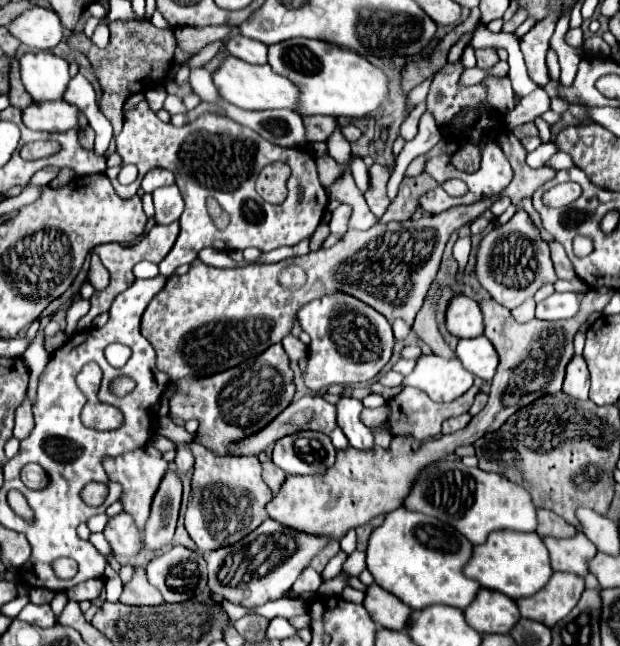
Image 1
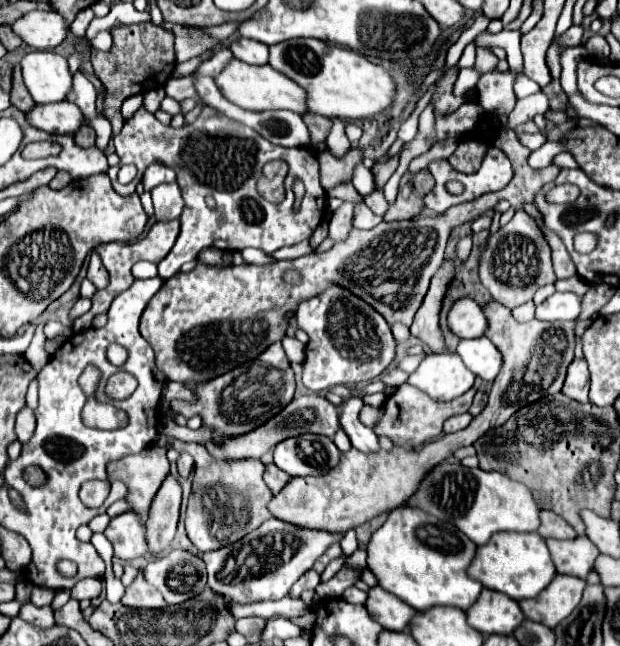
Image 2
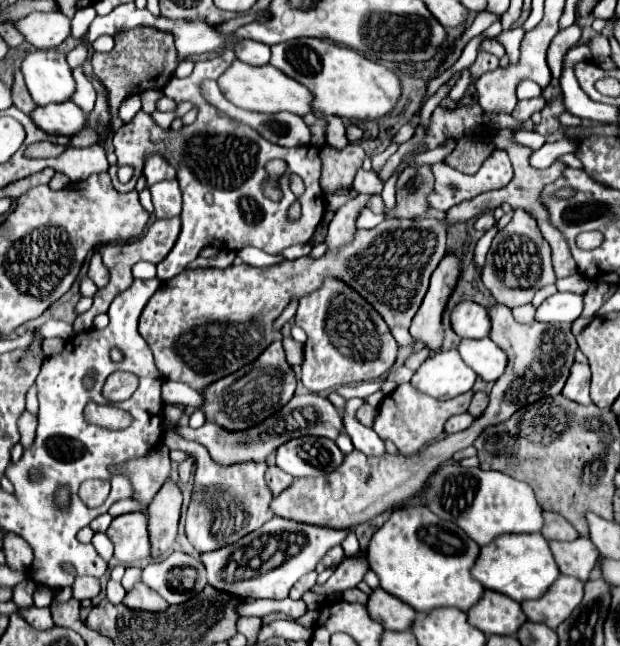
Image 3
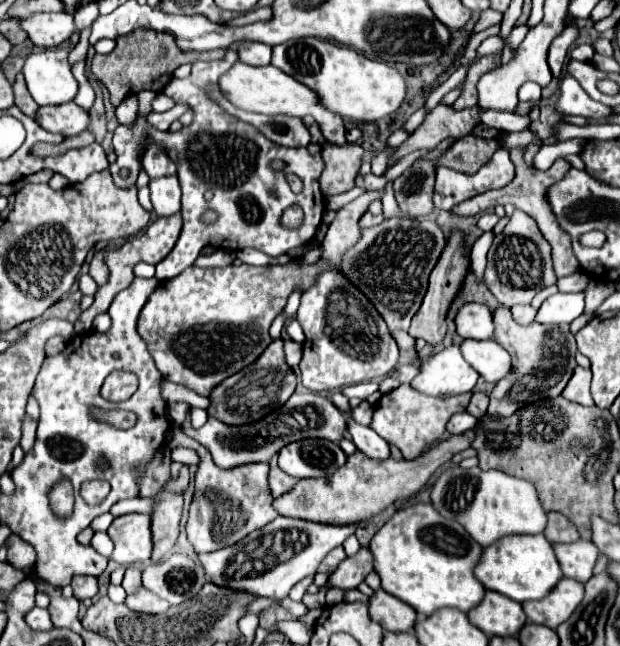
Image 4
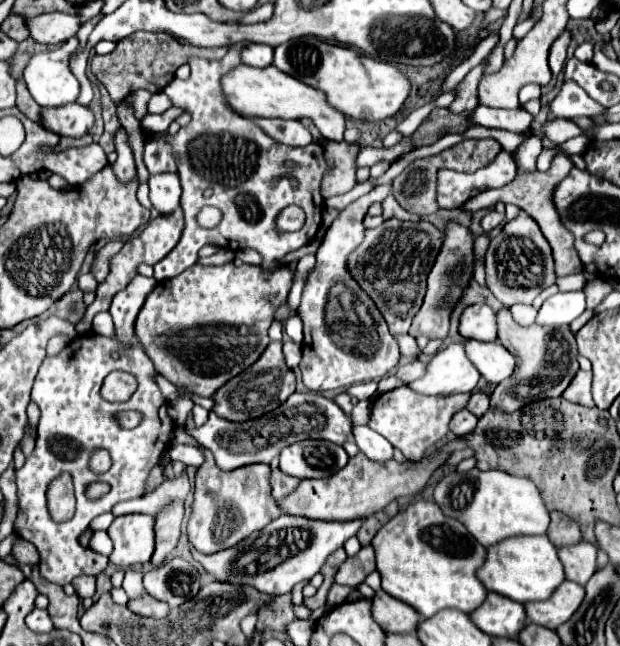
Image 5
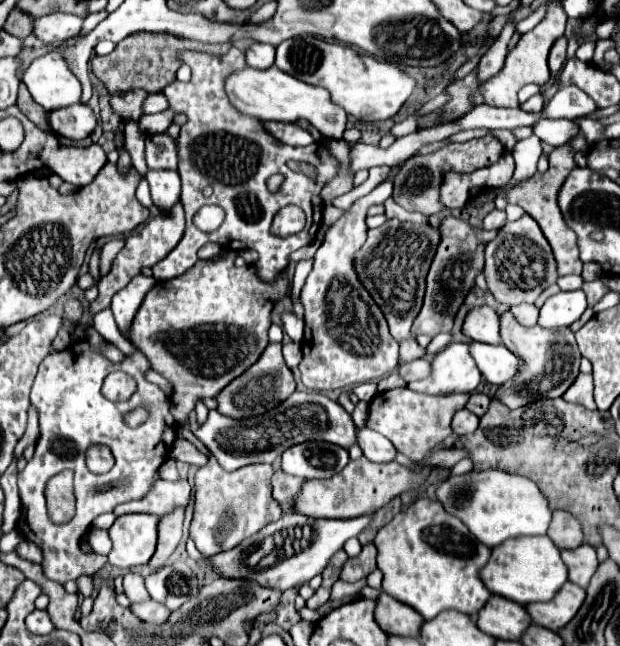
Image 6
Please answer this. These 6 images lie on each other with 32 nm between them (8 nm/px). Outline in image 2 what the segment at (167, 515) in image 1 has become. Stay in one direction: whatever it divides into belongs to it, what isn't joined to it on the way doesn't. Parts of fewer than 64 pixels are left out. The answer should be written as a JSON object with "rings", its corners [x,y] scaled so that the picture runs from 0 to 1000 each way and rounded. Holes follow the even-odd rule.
{"rings":[[[271,734],[255,765],[245,774],[242,799],[235,805],[235,836],[242,854],[258,858],[268,848],[274,848],[287,811],[290,774],[294,774],[294,755],[287,743],[277,734]]]}

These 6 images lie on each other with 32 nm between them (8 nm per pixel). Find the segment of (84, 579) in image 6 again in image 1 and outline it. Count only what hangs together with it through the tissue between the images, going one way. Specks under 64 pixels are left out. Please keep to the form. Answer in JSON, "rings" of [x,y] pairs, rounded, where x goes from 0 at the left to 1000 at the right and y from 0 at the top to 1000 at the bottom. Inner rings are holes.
{"rings":[[[148,895],[139,898],[139,901],[123,904],[113,913],[106,913],[106,923],[110,923],[110,929],[119,929],[119,932],[132,932],[132,929],[145,929],[148,932],[148,929],[161,923],[168,906],[169,901],[165,895]]]}

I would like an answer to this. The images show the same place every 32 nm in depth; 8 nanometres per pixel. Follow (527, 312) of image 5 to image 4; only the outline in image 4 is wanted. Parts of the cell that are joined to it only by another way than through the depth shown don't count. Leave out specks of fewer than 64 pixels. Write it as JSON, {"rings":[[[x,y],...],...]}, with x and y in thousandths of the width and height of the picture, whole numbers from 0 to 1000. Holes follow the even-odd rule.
{"rings":[[[829,474],[826,477],[826,486],[829,486],[829,495],[839,498],[839,502],[855,502],[861,498],[861,489],[865,489],[865,480],[858,474]]]}

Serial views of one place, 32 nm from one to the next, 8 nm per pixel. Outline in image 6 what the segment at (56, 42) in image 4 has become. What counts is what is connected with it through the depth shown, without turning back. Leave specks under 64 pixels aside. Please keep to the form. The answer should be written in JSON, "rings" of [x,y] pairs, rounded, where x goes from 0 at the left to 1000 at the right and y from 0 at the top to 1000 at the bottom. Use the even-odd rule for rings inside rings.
{"rings":[[[87,19],[77,25],[55,28],[52,34],[52,50],[58,53],[61,62],[68,62],[77,71],[97,71],[110,59],[126,56],[132,46],[132,28],[119,22],[103,22],[103,19]]]}

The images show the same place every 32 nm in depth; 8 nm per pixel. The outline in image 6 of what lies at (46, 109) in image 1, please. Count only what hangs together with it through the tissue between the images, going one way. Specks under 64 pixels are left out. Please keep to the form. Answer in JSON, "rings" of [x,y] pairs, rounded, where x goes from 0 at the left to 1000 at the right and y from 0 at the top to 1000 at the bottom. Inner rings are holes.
{"rings":[[[119,161],[110,167],[97,167],[90,173],[77,173],[77,192],[94,211],[132,217],[148,207],[155,198],[155,180],[145,164],[139,161]]]}

